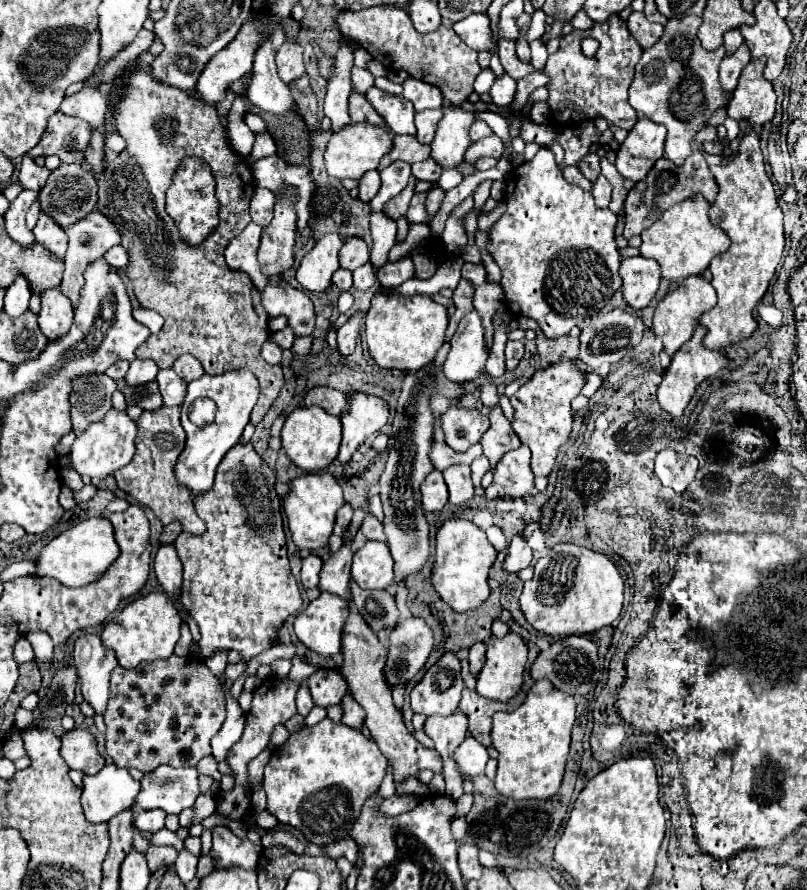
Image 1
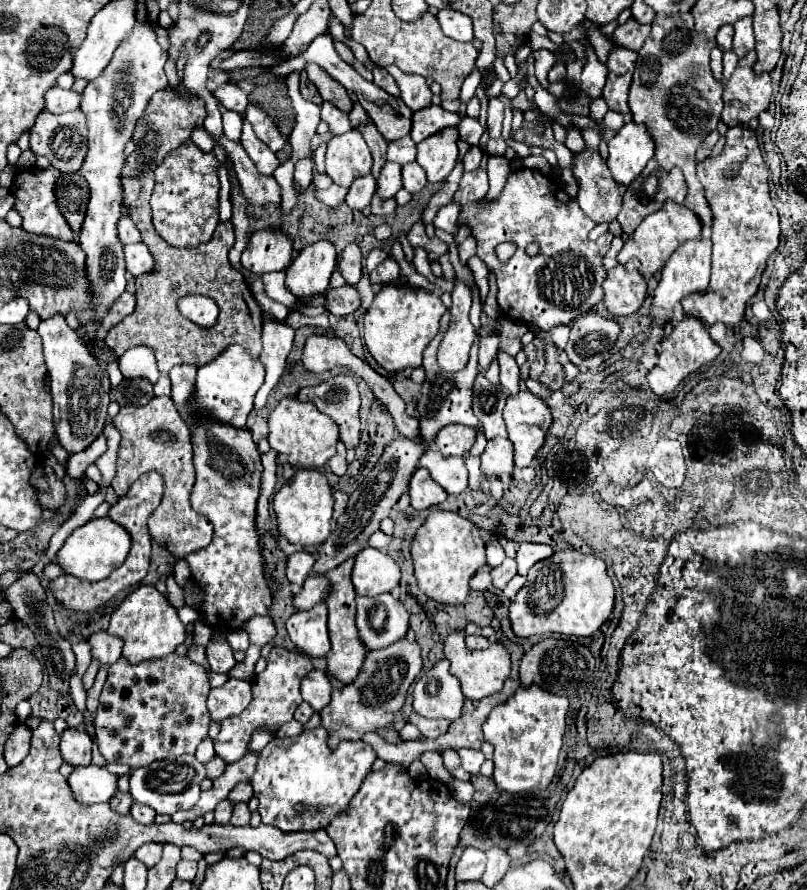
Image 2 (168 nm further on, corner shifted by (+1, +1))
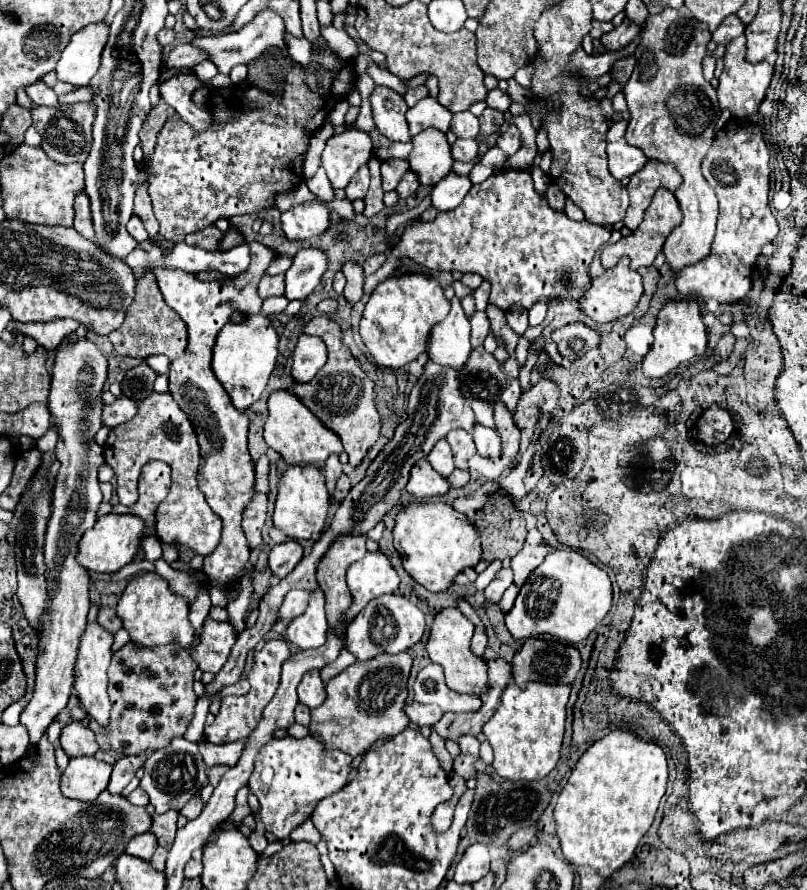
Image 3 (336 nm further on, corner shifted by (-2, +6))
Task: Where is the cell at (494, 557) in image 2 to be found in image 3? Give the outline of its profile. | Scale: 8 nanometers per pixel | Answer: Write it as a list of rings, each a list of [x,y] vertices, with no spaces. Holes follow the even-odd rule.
[[[492,562],[478,578],[476,578],[476,582],[474,582],[474,586],[476,586],[476,590],[478,592],[484,592],[484,588],[494,580],[494,576],[496,576],[496,572],[500,570],[502,566],[500,566],[500,562]]]

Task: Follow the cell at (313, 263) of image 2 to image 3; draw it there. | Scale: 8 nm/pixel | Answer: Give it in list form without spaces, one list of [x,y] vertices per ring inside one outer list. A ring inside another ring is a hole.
[[[302,248],[294,256],[292,266],[284,272],[286,282],[284,296],[288,300],[304,300],[320,284],[324,272],[326,256],[316,248]]]

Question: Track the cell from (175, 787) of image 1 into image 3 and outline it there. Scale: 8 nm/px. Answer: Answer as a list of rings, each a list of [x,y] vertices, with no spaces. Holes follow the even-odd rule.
[[[174,738],[170,746],[164,746],[162,750],[156,750],[148,756],[148,760],[144,762],[144,778],[140,780],[140,786],[146,790],[156,812],[164,814],[168,810],[180,810],[204,786],[204,782],[206,766],[202,754],[198,752],[198,744],[184,738]]]

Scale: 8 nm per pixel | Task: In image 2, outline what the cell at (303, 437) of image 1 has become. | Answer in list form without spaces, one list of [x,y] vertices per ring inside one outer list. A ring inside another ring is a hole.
[[[283,399],[269,415],[269,435],[271,449],[287,455],[293,467],[323,467],[333,455],[339,441],[339,425],[315,409],[311,403],[301,403],[299,399]]]

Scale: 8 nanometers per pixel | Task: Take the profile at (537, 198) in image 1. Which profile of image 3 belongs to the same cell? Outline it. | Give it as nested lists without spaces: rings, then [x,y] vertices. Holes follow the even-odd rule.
[[[500,170],[498,174],[492,174],[482,184],[476,184],[470,188],[470,192],[464,196],[462,204],[454,210],[440,212],[432,222],[412,222],[404,228],[404,234],[398,242],[398,246],[388,254],[388,260],[382,264],[378,272],[366,278],[364,292],[370,294],[378,282],[386,280],[394,272],[394,264],[398,258],[406,256],[426,268],[432,270],[460,270],[460,272],[476,272],[484,280],[490,282],[490,298],[488,302],[498,306],[500,310],[510,308],[512,304],[530,308],[536,300],[570,300],[576,302],[582,290],[590,286],[588,266],[596,254],[596,250],[610,240],[610,230],[598,224],[592,224],[588,220],[574,222],[566,214],[554,212],[546,200],[542,200],[532,184],[530,172],[518,172],[518,170]]]

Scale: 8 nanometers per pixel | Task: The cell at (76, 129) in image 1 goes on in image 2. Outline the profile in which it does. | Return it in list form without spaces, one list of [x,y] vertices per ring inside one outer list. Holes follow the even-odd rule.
[[[41,111],[29,135],[31,135],[31,151],[35,155],[47,157],[51,165],[61,173],[77,173],[79,167],[83,165],[83,155],[87,155],[87,123],[81,111],[71,111],[63,115]]]

